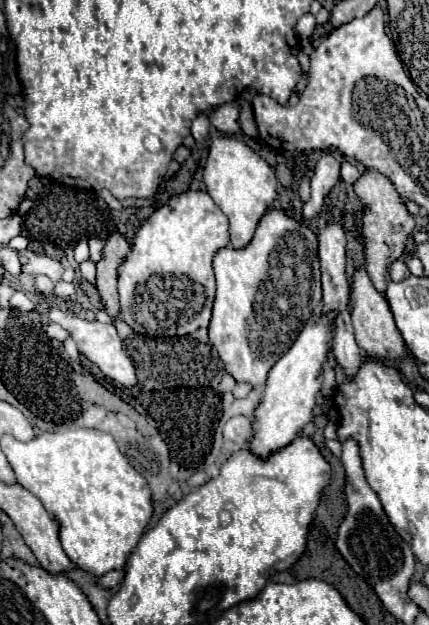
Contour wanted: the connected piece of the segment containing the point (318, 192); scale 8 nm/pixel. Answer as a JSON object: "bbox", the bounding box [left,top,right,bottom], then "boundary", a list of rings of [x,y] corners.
{"bbox":[304,155,340,219],"boundary":[[[322,155],[320,161],[314,167],[314,175],[312,175],[312,195],[310,201],[304,205],[304,219],[314,217],[322,205],[324,205],[324,197],[330,193],[330,189],[338,183],[340,179],[340,163],[338,159],[334,159],[332,155]]]}

